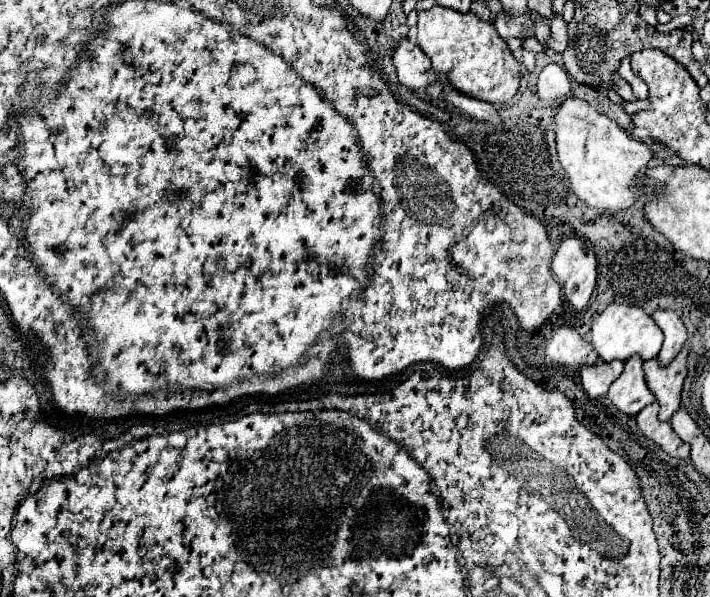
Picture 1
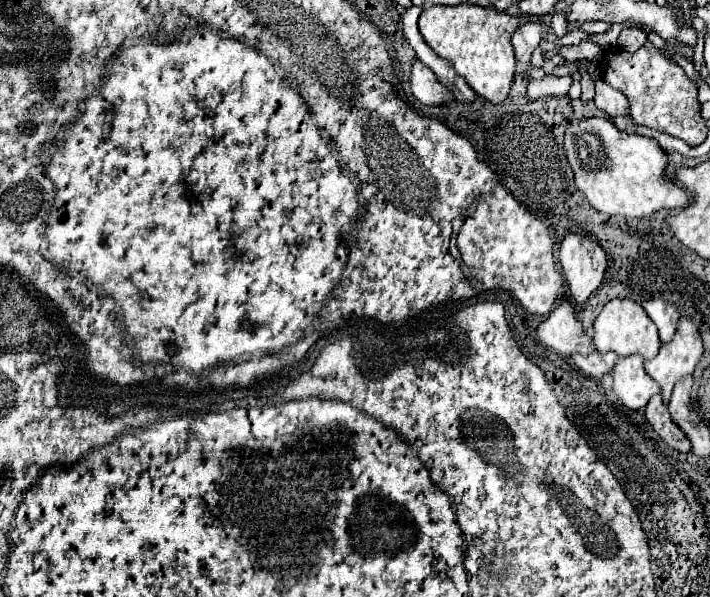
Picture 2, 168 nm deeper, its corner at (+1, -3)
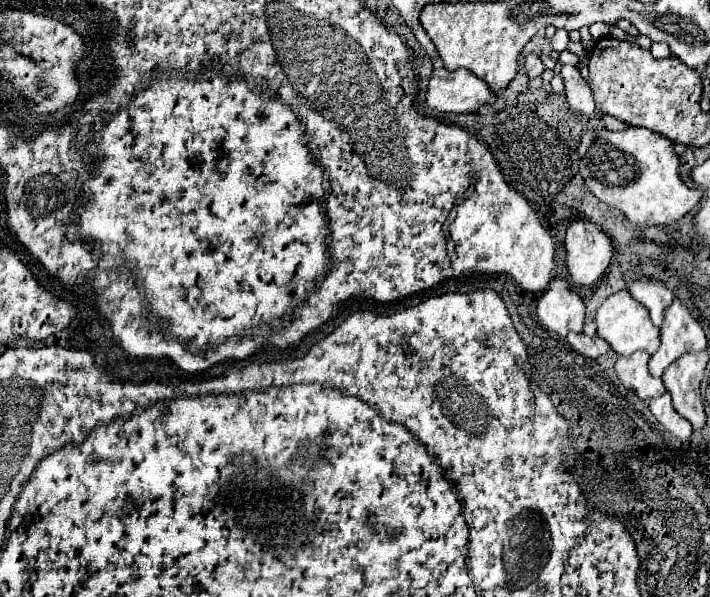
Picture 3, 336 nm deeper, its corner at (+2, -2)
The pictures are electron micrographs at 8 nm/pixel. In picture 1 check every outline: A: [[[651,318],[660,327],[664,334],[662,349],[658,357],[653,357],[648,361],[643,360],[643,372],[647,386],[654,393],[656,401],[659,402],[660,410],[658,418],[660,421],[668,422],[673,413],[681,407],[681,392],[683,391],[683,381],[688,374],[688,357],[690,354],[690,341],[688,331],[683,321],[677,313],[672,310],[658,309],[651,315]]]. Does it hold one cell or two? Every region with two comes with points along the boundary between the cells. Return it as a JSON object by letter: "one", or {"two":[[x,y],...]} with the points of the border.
{"A":{"two":[[687,339],[668,363],[661,362],[658,357]]}}

